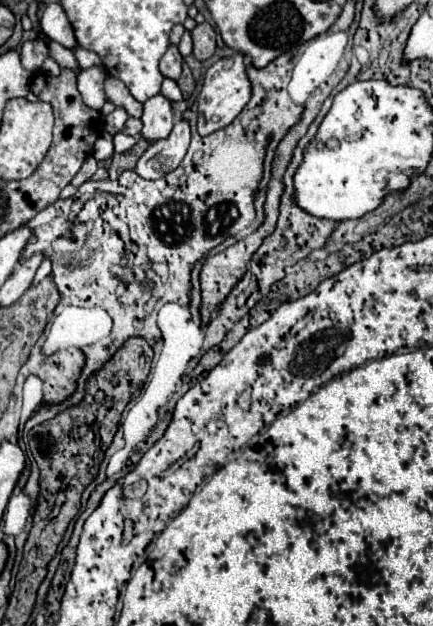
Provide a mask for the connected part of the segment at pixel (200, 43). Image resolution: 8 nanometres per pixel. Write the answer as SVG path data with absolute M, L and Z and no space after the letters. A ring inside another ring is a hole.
M208 22L196 24L196 28L192 30L192 40L194 40L194 56L198 60L208 60L214 50L216 50L216 34L214 28Z

